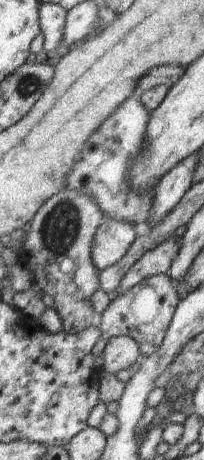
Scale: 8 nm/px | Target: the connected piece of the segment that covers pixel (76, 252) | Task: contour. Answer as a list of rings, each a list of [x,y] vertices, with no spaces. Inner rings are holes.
[[[62,190],[41,205],[24,235],[22,250],[30,259],[25,266],[32,272],[40,290],[54,300],[52,308],[60,317],[62,329],[70,334],[80,333],[88,327],[97,326],[98,314],[94,311],[91,297],[100,289],[100,270],[92,263],[90,249],[96,229],[104,220],[104,213],[100,211],[100,207],[93,202],[93,197],[90,197],[88,193]]]

